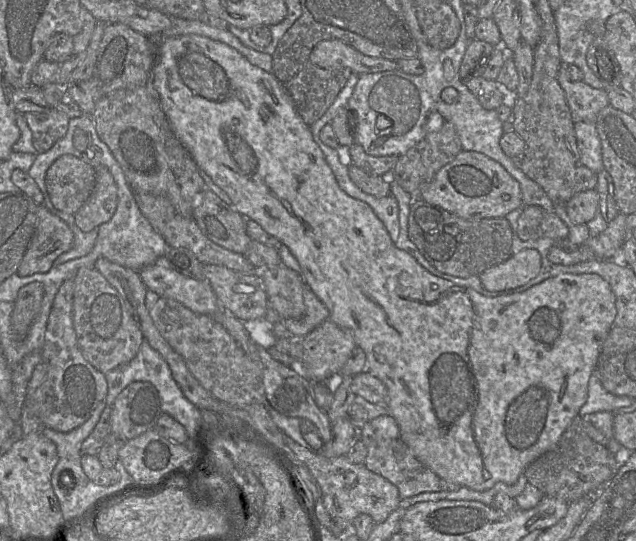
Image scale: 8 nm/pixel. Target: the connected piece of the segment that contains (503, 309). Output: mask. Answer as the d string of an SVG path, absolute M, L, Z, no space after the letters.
M196 34L169 37L164 39L161 43L157 43L156 59L151 72L153 76L153 87L158 93L158 99L160 101L162 110L165 113L168 123L176 138L189 152L199 170L204 171L212 179L212 181L229 196L232 201L231 206L235 211L240 213L246 219L251 219L258 223L268 234L277 238L283 245L289 248L289 250L297 259L301 267L301 275L306 286L308 286L312 290L312 292L323 302L323 304L328 309L329 319L338 326L348 330L352 334L356 346L360 347L366 355L365 370L380 379L385 384L388 392L386 406L388 408L389 415L394 417L394 419L396 420L403 442L406 444L410 452L425 467L433 471L438 477L444 480L447 486L467 487L475 491L486 491L492 488L498 482L503 482L506 484L516 483L519 476L525 471L526 467L531 462L533 462L536 458L545 453L548 449L550 449L559 441L560 437L566 431L573 419L576 416L580 416L580 408L585 404L588 399L588 383L590 377L596 369L603 344L614 326L614 321L617 315L616 298L607 281L605 281L601 276L597 274L559 274L557 276L550 277L542 281L541 283L531 287L530 289L524 292L497 297L487 297L481 295L480 293L469 287L461 287L455 285L450 281L436 277L435 275L429 273L425 268L423 268L410 254L398 249L395 246L395 243L391 240L384 224L376 216L376 214L368 204L350 197L339 187L336 178L331 168L327 164L321 149L313 140L313 135L310 126L308 126L304 122L302 117L299 115L291 96L289 95L283 84L273 74L273 72L266 72L265 70L253 65L240 52L225 43L215 41L210 38Z

